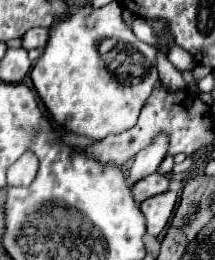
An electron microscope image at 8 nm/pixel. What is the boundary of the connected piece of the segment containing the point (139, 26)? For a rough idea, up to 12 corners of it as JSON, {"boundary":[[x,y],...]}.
{"boundary":[[134,17],[132,31],[140,41],[160,47],[144,19]]}

